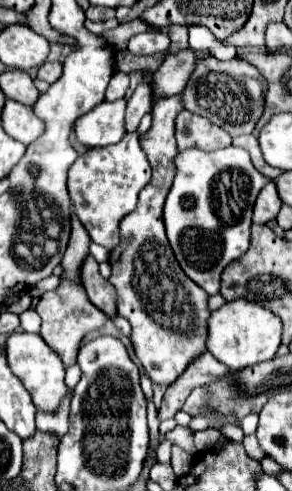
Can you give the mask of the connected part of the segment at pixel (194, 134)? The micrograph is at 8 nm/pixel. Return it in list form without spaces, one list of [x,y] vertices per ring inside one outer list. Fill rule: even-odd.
[[[182,111],[176,117],[176,141],[178,151],[194,147],[200,151],[214,151],[232,143],[230,135],[224,129],[190,111]]]

